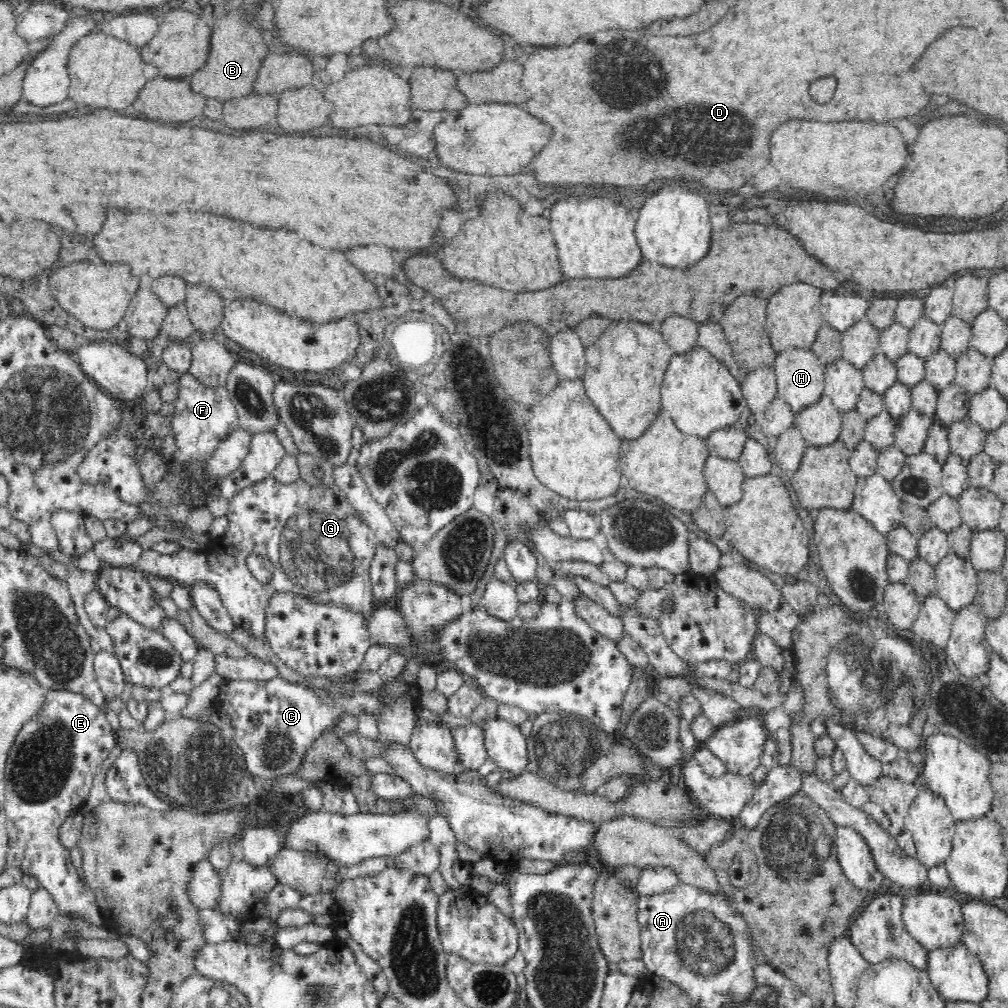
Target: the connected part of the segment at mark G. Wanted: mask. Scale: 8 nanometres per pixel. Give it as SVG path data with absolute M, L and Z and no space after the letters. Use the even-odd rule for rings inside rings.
M270 476L242 488L228 500L228 505L226 516L230 518L230 527L223 536L212 538L208 546L196 552L181 548L171 554L160 554L151 547L142 549L135 568L144 574L179 580L182 585L188 587L196 579L212 583L218 589L222 602L230 613L233 626L242 628L257 638L264 635L262 624L265 624L263 620L267 600L275 592L296 591L312 596L316 601L348 605L354 611L370 615L375 600L370 566L378 539L375 531L368 527L342 491L337 490L334 485L312 484L300 477L290 484L282 484ZM250 556L266 556L266 560L273 562L275 571L269 583L263 584L250 573L246 567L246 560L250 560Z

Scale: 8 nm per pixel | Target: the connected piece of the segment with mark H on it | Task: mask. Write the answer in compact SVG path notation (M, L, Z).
M784 349L776 354L773 369L778 382L777 396L786 400L795 413L824 395L825 365L811 349Z

